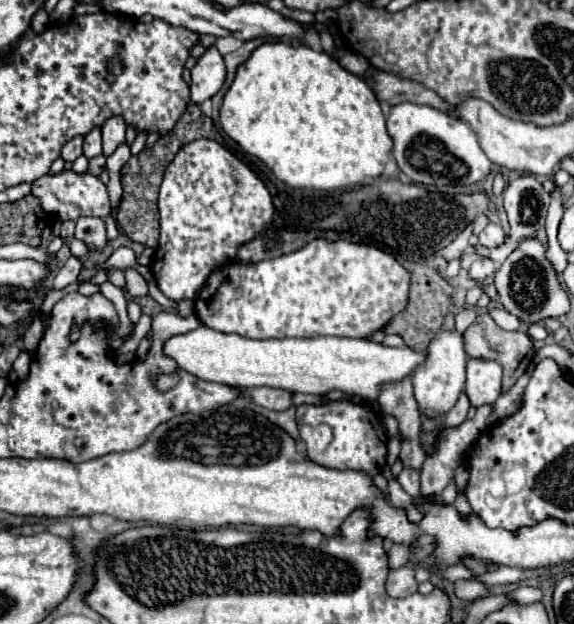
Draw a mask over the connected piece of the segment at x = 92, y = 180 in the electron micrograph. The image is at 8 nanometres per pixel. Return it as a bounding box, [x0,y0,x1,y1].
[33,171,111,219]

